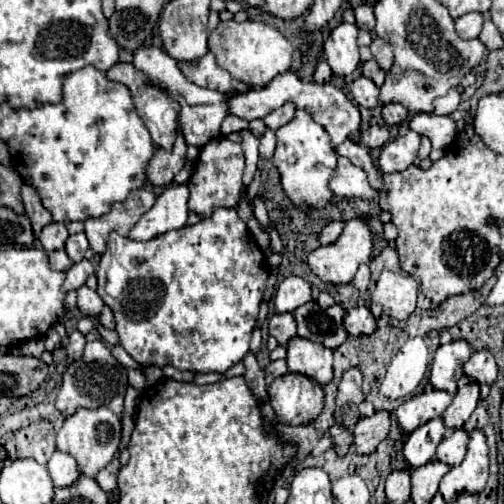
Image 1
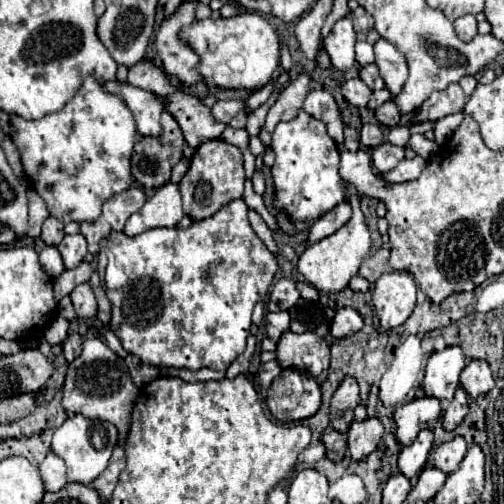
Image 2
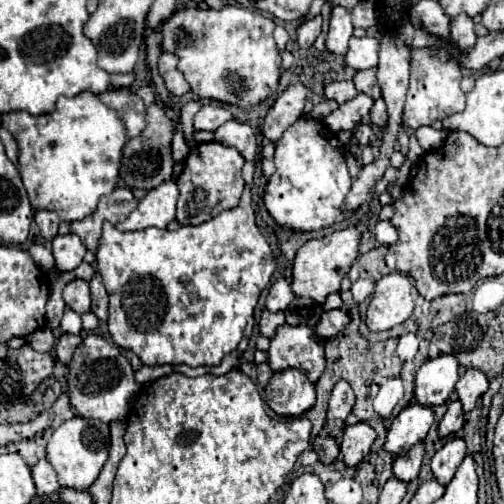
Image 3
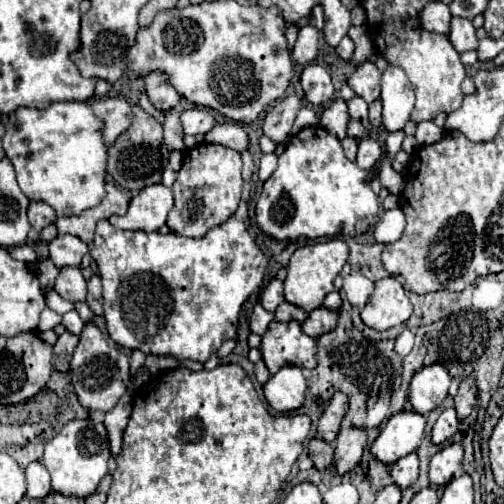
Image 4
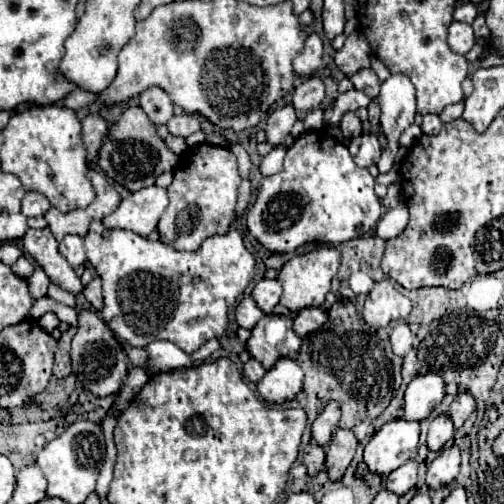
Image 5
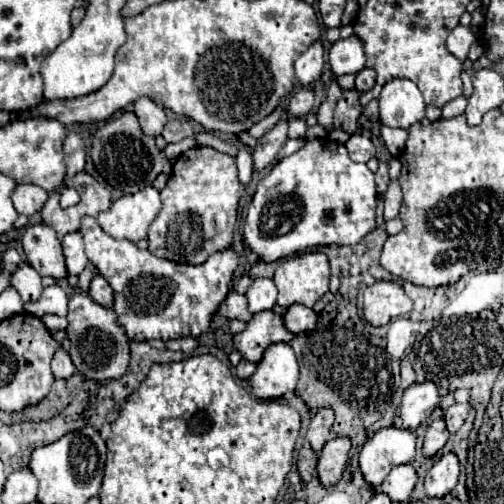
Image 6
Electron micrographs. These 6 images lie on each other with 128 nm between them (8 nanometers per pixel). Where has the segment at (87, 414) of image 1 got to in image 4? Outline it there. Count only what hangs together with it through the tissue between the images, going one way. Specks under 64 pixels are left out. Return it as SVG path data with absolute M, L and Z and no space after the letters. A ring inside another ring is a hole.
M70 420L44 448L42 464L52 476L52 490L64 496L80 496L86 498L96 492L98 482L108 472L108 434L104 424L94 420Z

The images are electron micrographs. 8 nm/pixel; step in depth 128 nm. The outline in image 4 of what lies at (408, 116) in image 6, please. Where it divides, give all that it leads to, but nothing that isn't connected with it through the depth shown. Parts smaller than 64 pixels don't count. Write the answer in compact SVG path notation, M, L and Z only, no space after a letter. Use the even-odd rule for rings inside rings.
M388 66L382 74L382 124L388 132L404 130L414 108L414 90L398 66Z

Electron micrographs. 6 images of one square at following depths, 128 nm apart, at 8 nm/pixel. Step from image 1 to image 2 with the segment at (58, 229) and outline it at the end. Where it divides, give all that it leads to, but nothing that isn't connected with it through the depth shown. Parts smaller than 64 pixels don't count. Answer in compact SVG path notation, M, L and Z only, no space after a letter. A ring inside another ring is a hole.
M48 216L42 224L42 234L40 238L48 244L48 246L58 246L60 240L64 238L64 224L52 216Z

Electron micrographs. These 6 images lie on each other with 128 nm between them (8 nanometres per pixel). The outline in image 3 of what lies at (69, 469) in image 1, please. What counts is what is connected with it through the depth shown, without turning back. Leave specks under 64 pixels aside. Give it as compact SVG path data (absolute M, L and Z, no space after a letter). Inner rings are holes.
M46 458L40 460L36 466L32 466L32 480L36 484L38 494L52 494L60 488L56 470L52 468L52 464Z

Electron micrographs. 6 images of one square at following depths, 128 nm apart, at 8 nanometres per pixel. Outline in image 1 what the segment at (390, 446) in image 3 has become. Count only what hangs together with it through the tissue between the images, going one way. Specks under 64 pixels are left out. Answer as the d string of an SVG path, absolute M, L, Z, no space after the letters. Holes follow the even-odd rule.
M442 390L422 392L400 404L400 408L396 410L398 424L406 434L410 434L428 420L442 416L442 412L450 406L450 402L452 402L452 394L448 392Z

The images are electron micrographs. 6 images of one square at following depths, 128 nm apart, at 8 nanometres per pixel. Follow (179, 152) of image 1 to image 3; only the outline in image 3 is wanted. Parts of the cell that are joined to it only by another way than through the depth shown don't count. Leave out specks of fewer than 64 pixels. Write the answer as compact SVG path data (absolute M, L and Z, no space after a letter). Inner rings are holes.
M156 104L146 108L146 128L140 136L126 140L124 148L122 148L122 158L120 158L120 178L124 180L126 186L130 188L142 188L142 190L150 190L156 188L162 182L168 182L172 178L172 154L170 154L170 142L172 142L174 130L172 124L168 120L168 116L164 114L164 110L160 110Z

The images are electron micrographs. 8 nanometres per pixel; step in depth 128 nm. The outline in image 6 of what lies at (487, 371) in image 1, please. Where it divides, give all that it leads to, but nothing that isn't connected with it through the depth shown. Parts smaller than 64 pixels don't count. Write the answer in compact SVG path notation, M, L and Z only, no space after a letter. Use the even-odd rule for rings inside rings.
M464 402L464 404L454 404L446 410L444 414L444 420L446 420L446 428L450 434L458 432L458 428L464 424L466 416L468 416L468 410L470 410L470 404Z

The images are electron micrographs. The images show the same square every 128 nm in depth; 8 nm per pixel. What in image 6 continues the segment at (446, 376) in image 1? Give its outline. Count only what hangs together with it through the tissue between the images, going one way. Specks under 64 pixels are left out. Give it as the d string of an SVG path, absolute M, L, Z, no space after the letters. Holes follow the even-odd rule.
M432 382L412 384L410 388L406 388L398 410L398 416L402 418L402 428L416 430L420 424L426 422L426 418L432 414L438 402L440 402L438 388Z

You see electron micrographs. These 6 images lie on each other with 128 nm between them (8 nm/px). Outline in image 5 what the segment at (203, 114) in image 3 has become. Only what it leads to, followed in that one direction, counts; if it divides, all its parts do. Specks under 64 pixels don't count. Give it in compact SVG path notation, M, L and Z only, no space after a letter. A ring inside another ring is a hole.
M182 114L182 116L172 116L168 122L166 122L166 128L172 136L190 136L194 132L200 130L200 118L198 116L192 116L192 114Z

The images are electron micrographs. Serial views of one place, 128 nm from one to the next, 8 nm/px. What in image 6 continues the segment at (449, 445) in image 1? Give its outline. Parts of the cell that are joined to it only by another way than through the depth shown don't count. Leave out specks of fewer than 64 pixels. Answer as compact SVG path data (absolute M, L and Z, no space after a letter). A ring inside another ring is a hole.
M442 454L440 460L430 468L430 472L424 478L426 496L430 498L442 498L450 494L458 482L460 464L454 454Z

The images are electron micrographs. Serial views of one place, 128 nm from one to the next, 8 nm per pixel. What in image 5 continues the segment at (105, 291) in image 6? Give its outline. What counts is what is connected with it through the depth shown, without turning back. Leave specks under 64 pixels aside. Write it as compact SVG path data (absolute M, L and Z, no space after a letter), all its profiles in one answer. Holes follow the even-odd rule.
M94 278L86 288L84 288L84 296L86 300L96 308L96 310L102 310L104 302L102 302L102 280L100 278Z

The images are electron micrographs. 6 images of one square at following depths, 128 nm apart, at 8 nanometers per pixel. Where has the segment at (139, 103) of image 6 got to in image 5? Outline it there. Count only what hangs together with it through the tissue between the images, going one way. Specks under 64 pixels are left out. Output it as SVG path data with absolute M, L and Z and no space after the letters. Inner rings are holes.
M148 88L140 94L140 108L152 120L154 126L166 124L174 114L174 104L168 94L160 88Z

